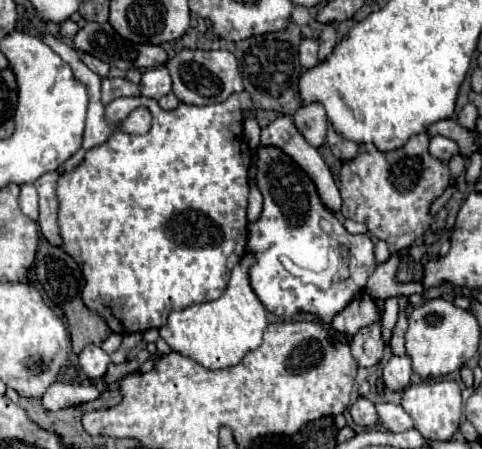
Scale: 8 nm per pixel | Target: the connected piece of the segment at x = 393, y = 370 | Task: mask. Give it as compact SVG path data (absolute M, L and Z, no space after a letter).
M393 356L383 368L383 382L389 390L403 390L409 386L411 360L409 356Z

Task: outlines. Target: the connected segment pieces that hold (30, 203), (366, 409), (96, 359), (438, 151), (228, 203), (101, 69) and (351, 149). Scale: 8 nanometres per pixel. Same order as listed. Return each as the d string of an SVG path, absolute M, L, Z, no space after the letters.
M23 184L23 186L21 186L19 208L21 208L23 214L27 214L29 218L37 220L37 216L39 216L39 208L37 208L37 190L35 190L33 184Z
M359 398L353 406L351 406L351 416L353 416L353 422L357 426L377 426L379 424L379 416L377 416L377 410L373 406L373 402L369 402L367 398Z
M87 344L83 348L83 352L79 354L79 368L85 372L87 378L91 380L97 380L97 378L103 378L105 372L107 372L107 366L109 366L109 354L103 352L99 346L95 344Z
M433 136L429 142L429 154L441 162L449 162L451 156L455 156L459 152L457 144L451 138L445 136Z
M243 90L239 94L231 94L231 98L227 98L221 104L209 104L209 106L179 104L175 110L163 110L157 104L157 100L145 96L117 98L105 106L105 118L109 124L117 124L123 118L127 118L131 110L141 106L151 112L151 130L147 134L139 136L139 134L127 134L123 130L115 130L107 142L89 148L83 162L75 170L71 170L71 174L65 172L57 180L57 200L59 200L57 224L59 224L59 234L63 238L61 248L79 264L83 272L85 288L81 298L85 306L91 312L97 312L107 322L107 326L117 334L133 334L133 332L145 332L149 328L161 328L167 322L169 312L183 310L191 304L217 300L229 282L233 266L243 258L245 242L247 242L247 198L249 198L247 172L251 164L251 148L243 138L243 120L249 114L253 114L251 94Z
M79 54L79 56L81 56L81 60L83 60L95 74L99 74L101 78L105 78L105 76L109 74L109 64L101 62L99 58L93 58L93 56L89 56L89 54Z
M329 126L329 130L327 130L327 144L329 144L331 152L333 152L339 160L343 160L343 162L355 158L355 154L357 154L357 144L345 140L343 136L339 136L331 126Z

